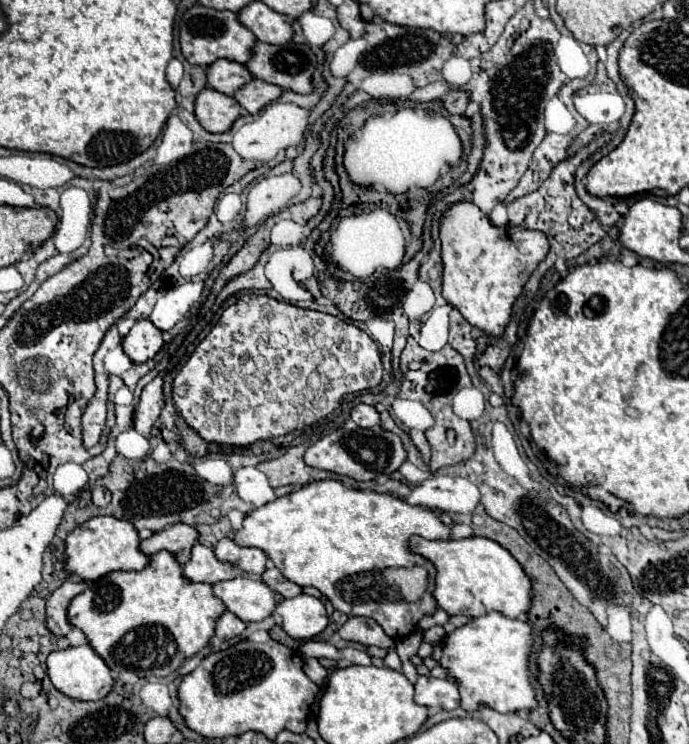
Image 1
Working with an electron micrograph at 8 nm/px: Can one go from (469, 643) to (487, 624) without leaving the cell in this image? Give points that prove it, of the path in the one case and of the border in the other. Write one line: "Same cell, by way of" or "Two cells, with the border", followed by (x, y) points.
Same cell, by way of (478, 635)

